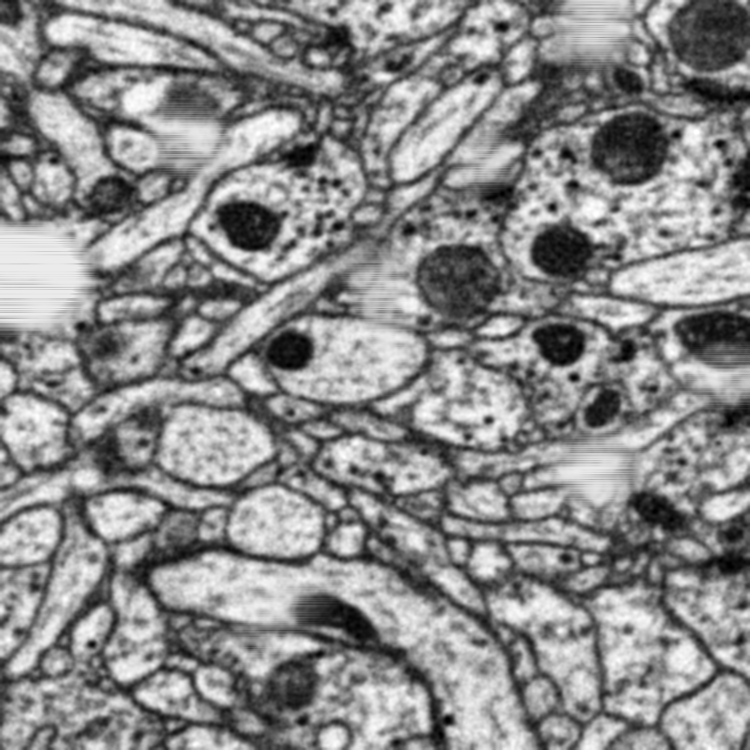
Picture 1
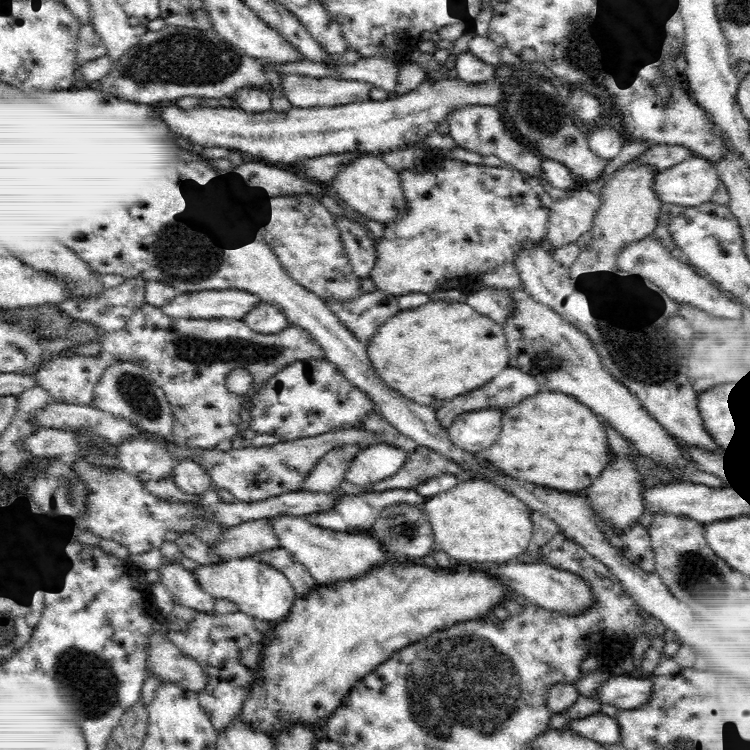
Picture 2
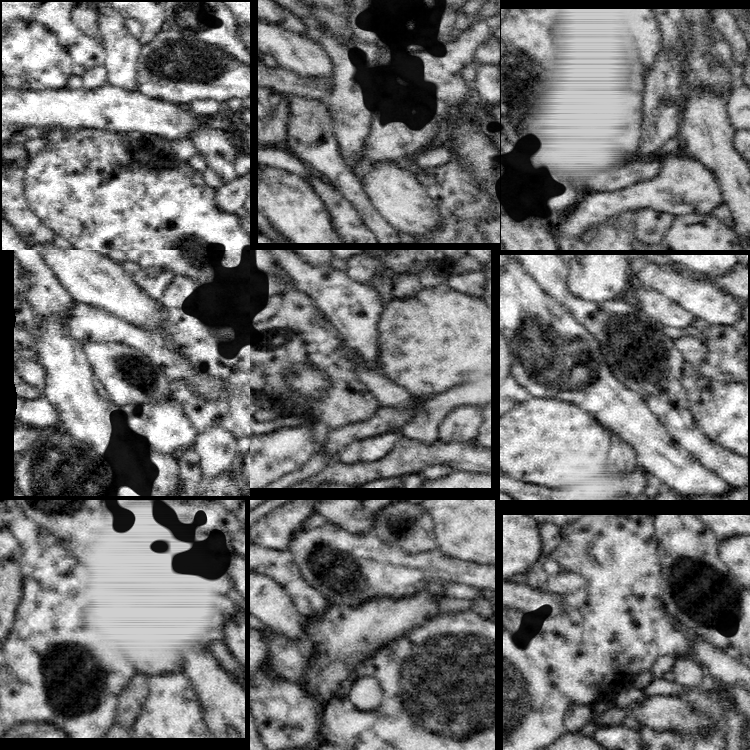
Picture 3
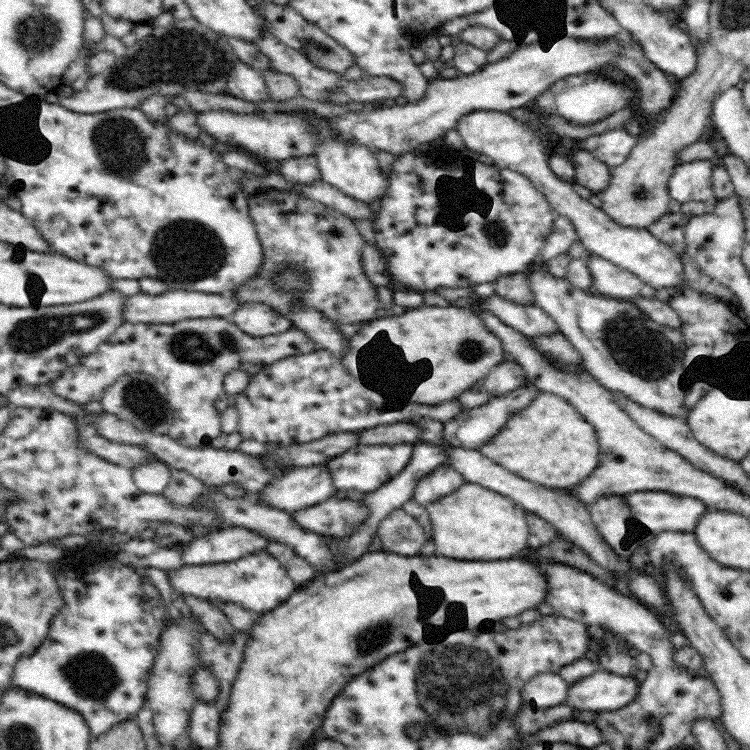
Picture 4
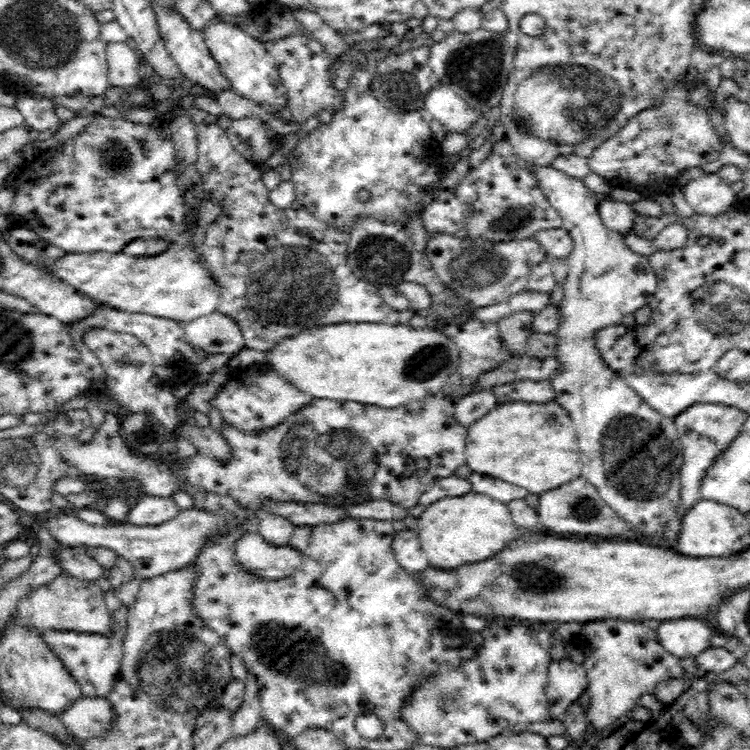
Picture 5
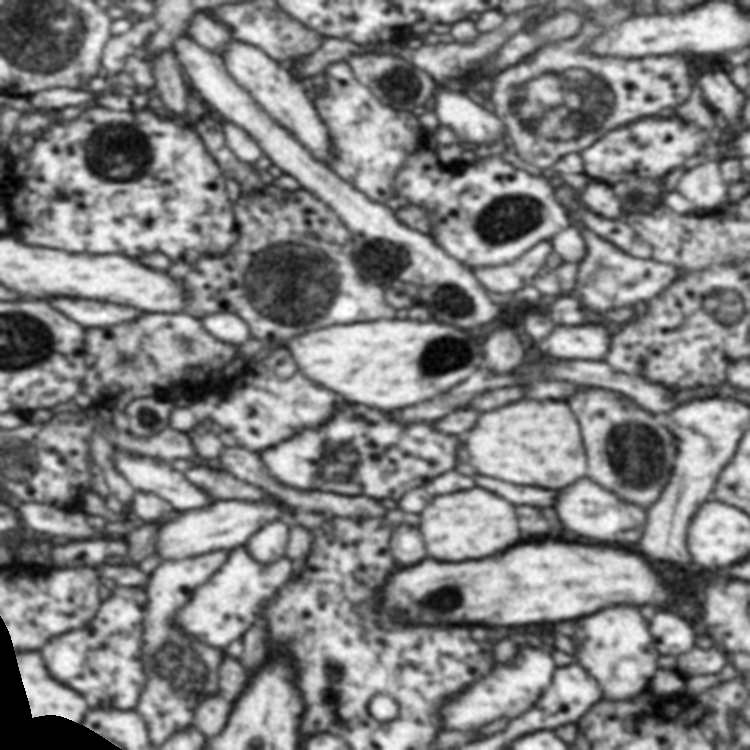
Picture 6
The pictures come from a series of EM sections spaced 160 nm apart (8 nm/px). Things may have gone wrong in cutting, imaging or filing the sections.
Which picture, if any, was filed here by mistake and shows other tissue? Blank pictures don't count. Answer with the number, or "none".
none

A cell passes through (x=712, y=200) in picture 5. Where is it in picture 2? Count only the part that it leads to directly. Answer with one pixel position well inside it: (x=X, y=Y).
(x=693, y=182)

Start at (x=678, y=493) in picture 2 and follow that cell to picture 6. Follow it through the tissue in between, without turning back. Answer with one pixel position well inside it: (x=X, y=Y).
(x=585, y=508)

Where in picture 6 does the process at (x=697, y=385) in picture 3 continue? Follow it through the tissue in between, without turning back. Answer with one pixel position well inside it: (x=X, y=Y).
(x=707, y=431)

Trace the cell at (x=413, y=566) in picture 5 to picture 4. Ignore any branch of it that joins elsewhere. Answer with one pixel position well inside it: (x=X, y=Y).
(x=401, y=534)

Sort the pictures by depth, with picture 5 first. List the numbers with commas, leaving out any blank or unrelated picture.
5, 6, 1, 4, 2, 3

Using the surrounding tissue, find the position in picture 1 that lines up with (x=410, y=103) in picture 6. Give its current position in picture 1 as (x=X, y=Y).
(x=339, y=103)

